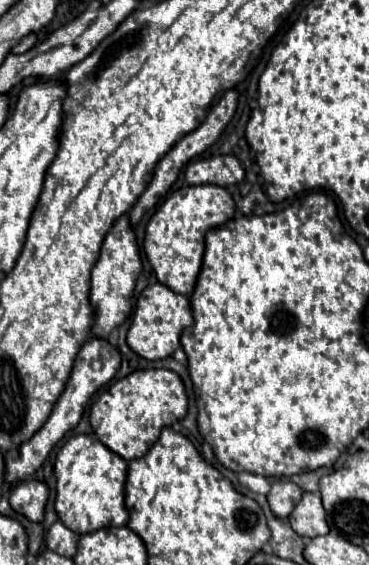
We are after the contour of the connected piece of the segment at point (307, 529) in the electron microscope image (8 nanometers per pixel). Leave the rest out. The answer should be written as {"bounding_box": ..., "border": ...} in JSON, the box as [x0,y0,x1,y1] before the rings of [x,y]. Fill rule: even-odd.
{"bounding_box":[289,493,329,537],"border":[[[303,493],[301,501],[289,515],[289,523],[301,537],[317,537],[329,533],[321,497],[315,493]]]}

